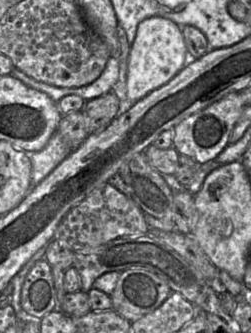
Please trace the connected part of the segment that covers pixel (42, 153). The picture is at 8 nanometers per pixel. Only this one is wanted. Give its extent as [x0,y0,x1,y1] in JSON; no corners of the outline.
[26,131,73,186]

